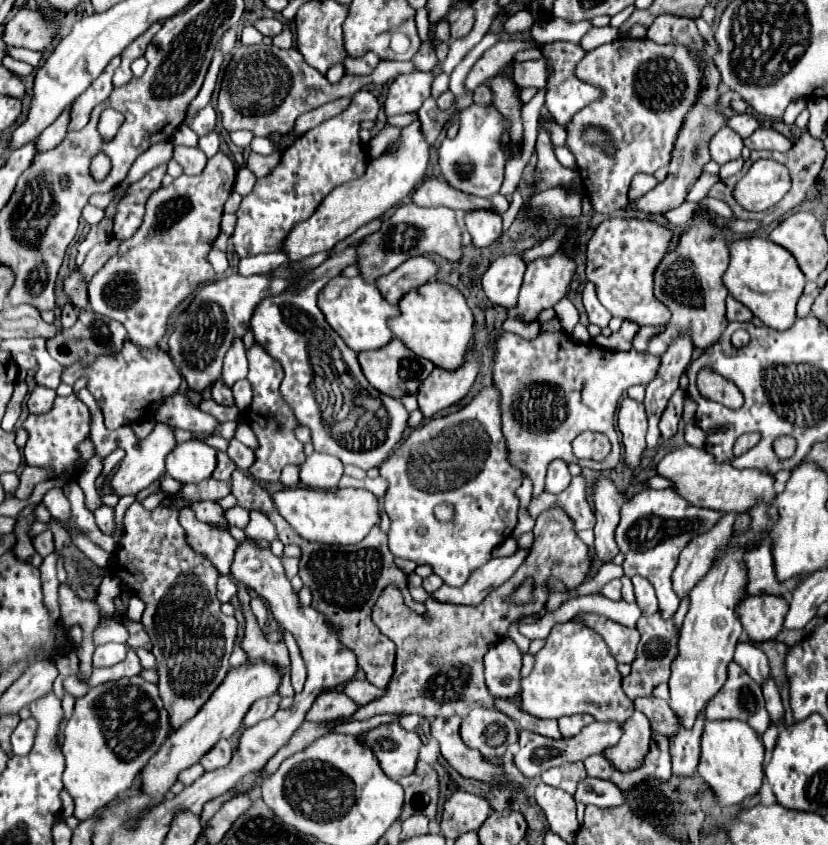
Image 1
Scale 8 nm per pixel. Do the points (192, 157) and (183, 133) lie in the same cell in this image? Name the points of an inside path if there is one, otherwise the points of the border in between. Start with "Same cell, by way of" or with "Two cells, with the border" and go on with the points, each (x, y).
Two cells, with the border (175, 145), (198, 147)

